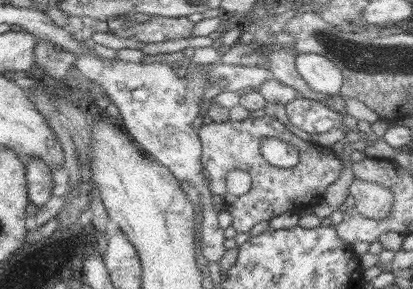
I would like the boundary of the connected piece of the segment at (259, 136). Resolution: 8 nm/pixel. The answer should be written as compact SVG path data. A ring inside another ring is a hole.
M266 114L263 118L248 117L241 122L217 123L206 120L197 131L202 143L200 162L209 179L208 189L212 195L225 196L225 209L232 216L231 226L237 233L249 232L258 222L270 221L280 214L292 214L293 210L301 210L305 206L312 208L322 201L325 190L342 174L342 160L336 154L329 152L329 156L325 156L317 144L309 144L297 138L288 129L287 141L282 140L283 128L283 124ZM263 138L276 138L295 146L300 153L298 164L289 169L271 167L260 152ZM233 170L243 170L251 176L252 188L243 196L226 192L226 175Z

